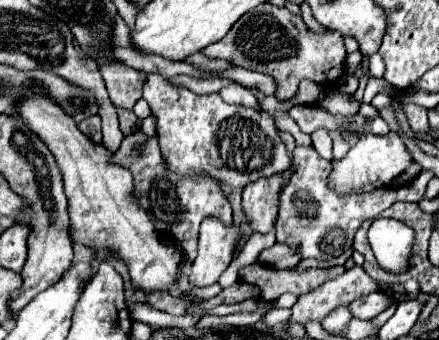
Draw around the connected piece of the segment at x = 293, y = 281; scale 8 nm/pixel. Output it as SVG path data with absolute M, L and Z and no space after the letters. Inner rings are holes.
M254 262L238 272L238 280L258 286L260 298L272 302L284 292L292 292L296 296L308 294L314 288L318 288L322 282L332 280L344 272L346 272L344 266L326 268L326 270L310 268L304 272L296 272L296 270L276 270L276 268L270 268L268 264Z

